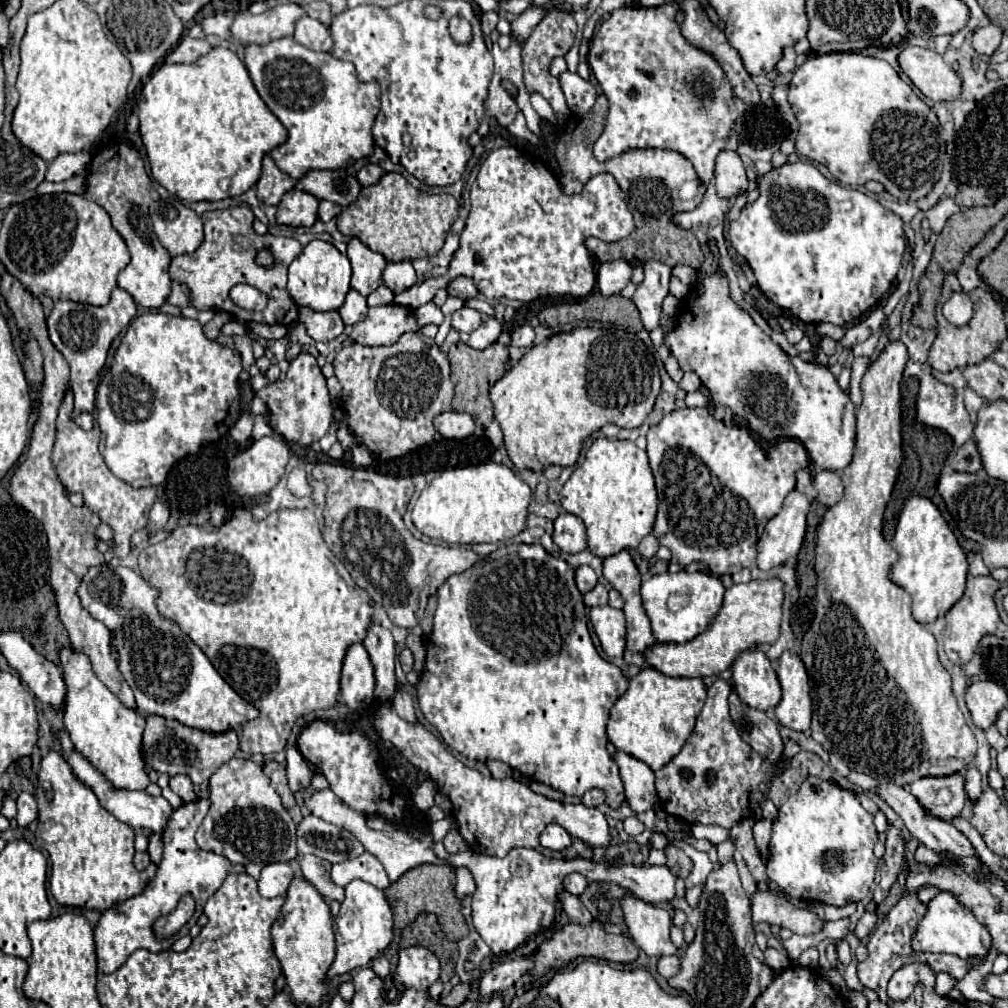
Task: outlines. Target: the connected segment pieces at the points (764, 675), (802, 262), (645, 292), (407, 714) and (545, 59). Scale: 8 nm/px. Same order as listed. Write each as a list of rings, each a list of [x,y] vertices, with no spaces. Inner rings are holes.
[[[753,648],[733,662],[733,688],[739,698],[757,710],[771,710],[781,700],[781,686],[769,658]]]
[[[797,160],[797,162],[785,162],[783,166],[779,168],[771,168],[769,172],[765,172],[759,182],[759,198],[747,206],[741,216],[731,222],[729,226],[729,240],[733,244],[733,248],[737,250],[737,254],[741,254],[747,264],[751,266],[755,278],[757,278],[757,284],[759,288],[763,290],[763,294],[773,302],[777,304],[779,308],[783,310],[789,310],[793,316],[797,316],[799,320],[807,322],[807,324],[819,324],[819,322],[831,322],[835,326],[845,326],[849,324],[851,320],[859,318],[861,314],[869,312],[873,306],[879,304],[879,300],[891,290],[893,282],[895,282],[895,276],[897,276],[897,270],[901,266],[901,260],[903,260],[903,252],[905,252],[905,232],[903,232],[903,220],[893,214],[891,210],[883,208],[875,198],[859,192],[859,190],[853,190],[853,188],[843,188],[835,182],[831,182],[827,176],[821,174],[821,170],[807,162],[807,160]]]
[[[647,262],[643,264],[643,268],[645,268],[645,280],[637,286],[633,302],[641,312],[645,330],[651,332],[653,328],[659,326],[661,302],[669,294],[671,268],[663,262]]]
[[[397,690],[397,694],[395,694],[395,698],[393,698],[391,704],[393,704],[395,712],[397,712],[403,720],[407,720],[407,722],[417,722],[415,708],[413,708],[413,700],[411,700],[411,696],[409,696],[407,692]]]
[[[551,10],[539,22],[539,26],[533,30],[533,34],[529,36],[529,40],[523,46],[523,82],[525,82],[525,88],[529,92],[541,94],[551,104],[551,108],[553,108],[553,112],[555,112],[555,116],[557,116],[561,124],[564,124],[569,119],[571,112],[567,108],[567,102],[565,102],[565,96],[563,96],[559,80],[549,74],[549,64],[551,64],[553,58],[567,54],[567,50],[565,50],[561,40],[573,40],[573,32],[575,30],[577,30],[577,24],[575,24],[571,14],[565,14],[565,12],[559,12],[559,10]]]

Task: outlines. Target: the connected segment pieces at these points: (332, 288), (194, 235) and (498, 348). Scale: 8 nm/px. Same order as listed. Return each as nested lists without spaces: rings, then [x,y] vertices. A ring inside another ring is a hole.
[[[313,240],[289,264],[287,290],[297,306],[307,306],[317,312],[329,312],[329,310],[339,310],[339,306],[343,304],[349,292],[349,280],[351,280],[349,258],[341,254],[333,244],[323,240]]]
[[[161,198],[149,206],[155,236],[169,256],[191,254],[203,242],[201,218],[179,198]]]
[[[495,342],[487,346],[485,350],[475,350],[467,344],[453,344],[449,348],[449,362],[451,362],[451,380],[455,384],[455,398],[453,398],[453,410],[455,412],[467,412],[475,418],[477,426],[487,426],[493,422],[493,404],[489,400],[489,388],[499,380],[509,364],[509,348],[501,342]]]

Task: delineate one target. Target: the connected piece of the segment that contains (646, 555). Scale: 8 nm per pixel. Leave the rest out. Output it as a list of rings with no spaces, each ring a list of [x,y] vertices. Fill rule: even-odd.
[[[649,534],[649,536],[645,536],[645,538],[641,540],[637,552],[639,552],[639,556],[641,556],[643,560],[651,560],[651,558],[655,556],[657,548],[659,548],[659,542],[655,542],[655,536]]]

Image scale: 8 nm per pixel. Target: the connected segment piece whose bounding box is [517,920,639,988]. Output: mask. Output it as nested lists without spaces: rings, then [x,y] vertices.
[[[599,920],[587,924],[587,926],[579,926],[579,924],[573,924],[569,922],[567,926],[563,926],[561,930],[557,930],[549,940],[545,940],[537,950],[535,950],[535,970],[531,974],[525,974],[517,986],[527,986],[533,978],[545,974],[547,970],[559,970],[563,966],[567,966],[571,960],[579,958],[579,956],[593,956],[593,958],[601,958],[601,960],[609,960],[609,962],[621,962],[621,964],[627,964],[627,962],[633,962],[639,954],[639,948],[635,946],[635,942],[625,936],[625,934],[607,934],[603,930],[603,924]]]

